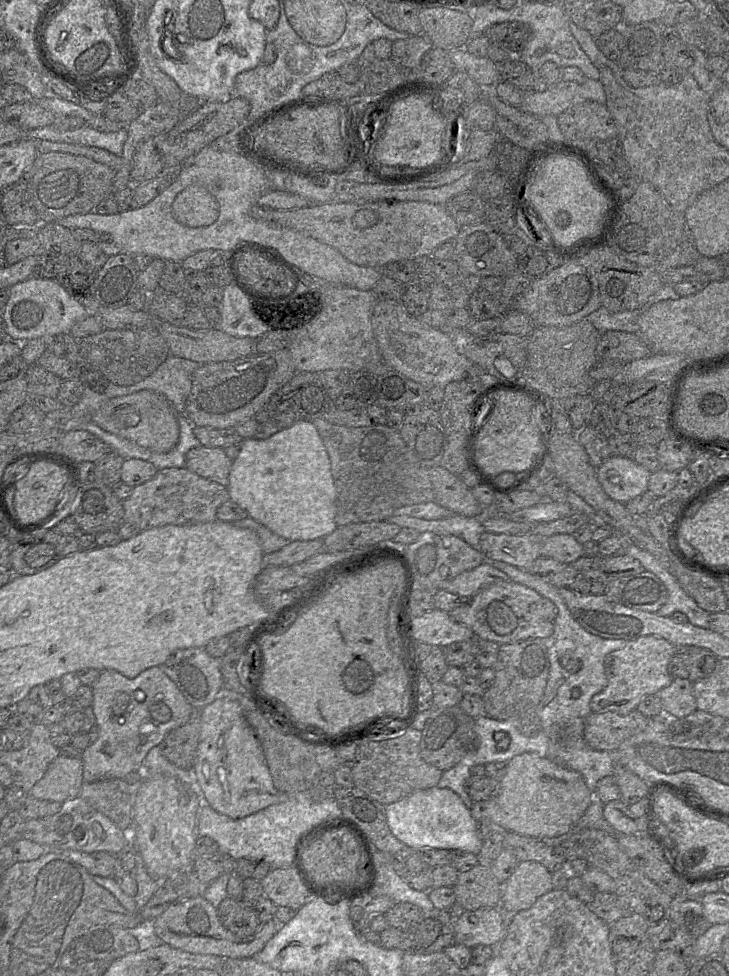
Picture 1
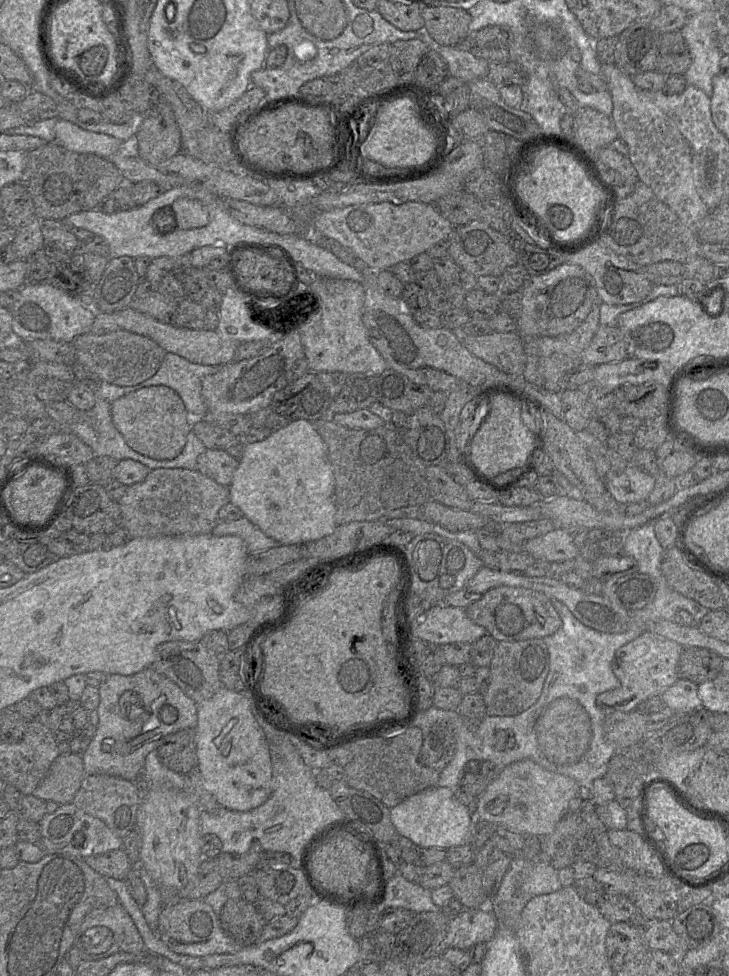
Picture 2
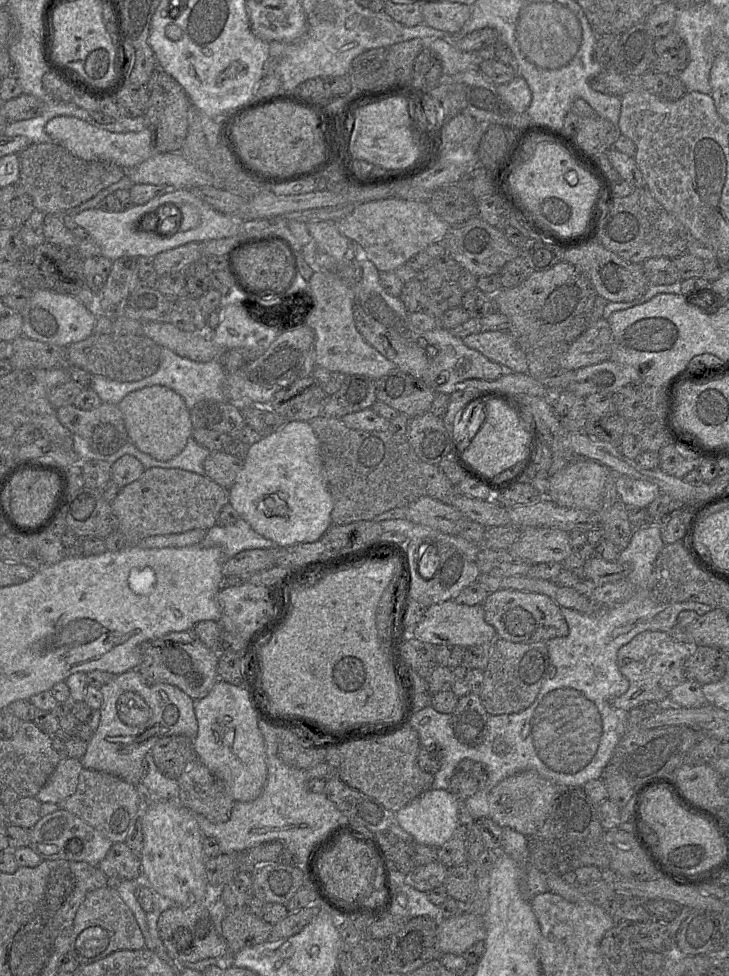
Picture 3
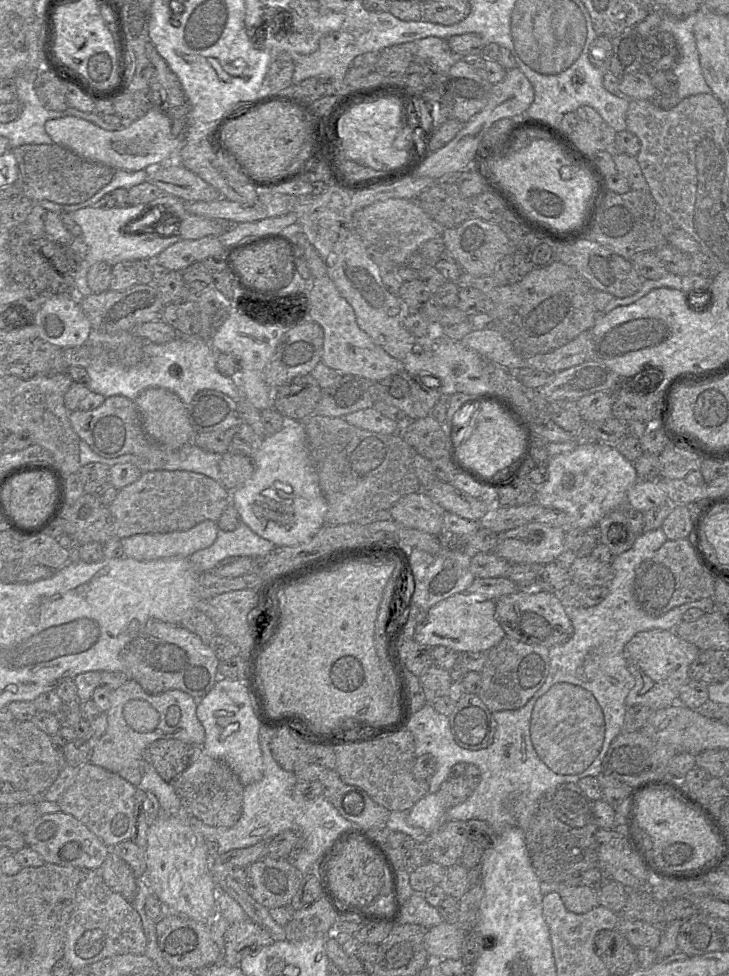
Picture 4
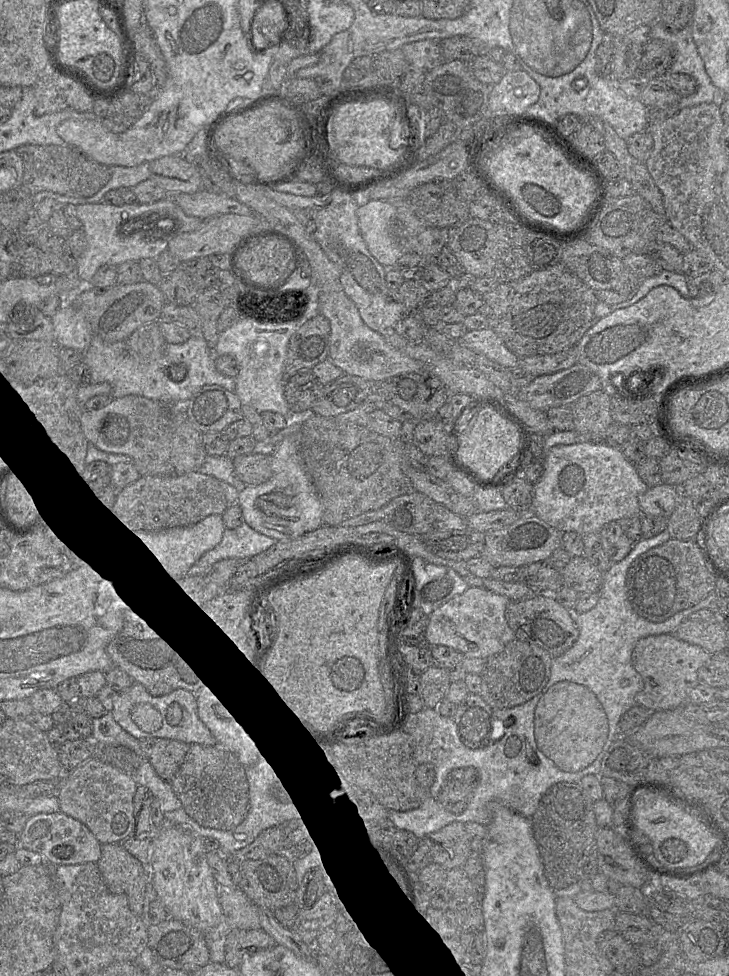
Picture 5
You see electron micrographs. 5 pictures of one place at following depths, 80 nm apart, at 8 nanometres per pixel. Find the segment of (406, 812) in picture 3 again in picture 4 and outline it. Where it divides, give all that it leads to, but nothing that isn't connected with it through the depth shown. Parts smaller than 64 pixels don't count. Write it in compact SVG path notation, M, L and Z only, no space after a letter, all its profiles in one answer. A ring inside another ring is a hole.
M429 792L408 810L407 822L426 832L432 832L446 820L446 812L437 793Z

